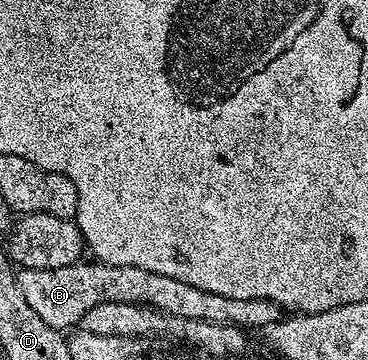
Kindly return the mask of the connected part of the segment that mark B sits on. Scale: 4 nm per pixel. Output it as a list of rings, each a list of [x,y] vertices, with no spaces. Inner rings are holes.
[[[80,260],[65,268],[52,270],[20,269],[16,273],[16,282],[21,288],[21,294],[25,296],[26,303],[55,330],[70,331],[78,325],[85,312],[93,308],[93,304],[106,302],[148,306],[160,310],[173,320],[185,318],[201,320],[209,324],[238,326],[245,332],[259,329],[262,331],[278,322],[281,317],[279,303],[271,298],[233,300],[233,296],[217,296],[213,292],[205,292],[205,288],[193,288],[193,284],[185,284],[185,280],[176,280],[173,276],[161,276],[161,272],[149,272],[145,268],[132,266],[110,266],[107,262],[98,260],[87,261]]]

